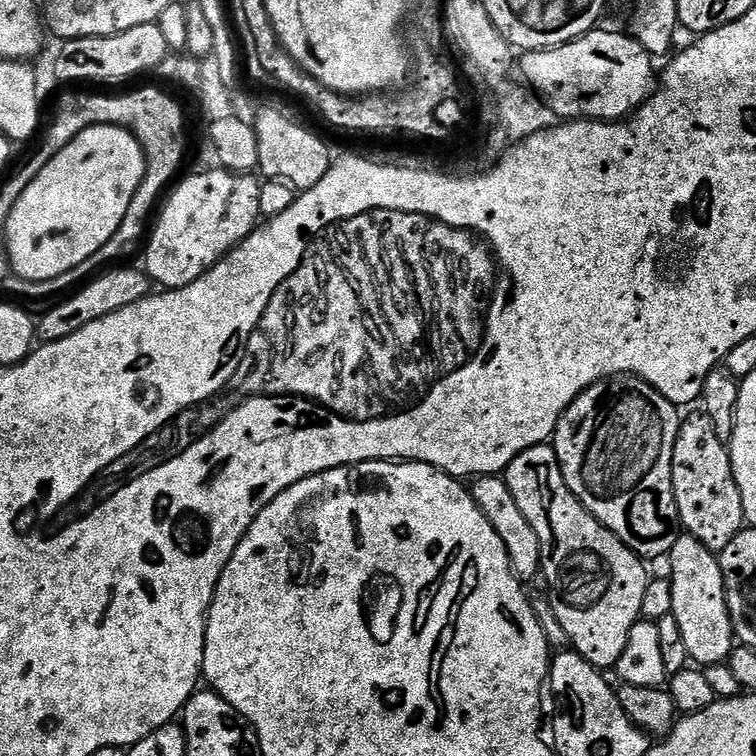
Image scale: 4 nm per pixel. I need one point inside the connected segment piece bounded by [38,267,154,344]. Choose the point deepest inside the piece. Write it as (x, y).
(107, 294)

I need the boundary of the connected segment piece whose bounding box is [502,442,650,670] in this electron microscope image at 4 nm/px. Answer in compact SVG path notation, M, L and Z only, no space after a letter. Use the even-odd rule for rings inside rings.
M551 443L527 448L518 454L518 458L514 458L514 462L510 462L502 475L510 486L510 494L514 494L514 502L518 502L518 510L522 510L526 522L534 526L534 534L538 534L542 550L542 576L548 579L547 591L550 593L552 609L558 622L562 622L562 630L566 630L569 645L597 670L615 668L618 658L622 658L622 650L626 650L630 630L641 619L642 598L650 579L650 573L644 569L645 561L629 550L607 526L598 522L598 518L590 515L584 503L571 492Z

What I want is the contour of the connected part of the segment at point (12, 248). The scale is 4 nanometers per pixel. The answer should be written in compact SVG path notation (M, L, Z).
M94 124L78 134L78 138L74 138L74 142L70 142L56 157L52 159L48 165L38 173L34 178L34 182L30 182L30 186L26 188L10 214L8 219L8 227L6 235L8 237L8 260L12 263L12 271L22 280L32 280L35 284L38 282L46 282L47 280L56 280L60 276L64 276L70 270L80 268L82 262L93 259L98 250L102 250L102 246L106 246L106 242L110 242L110 238L114 238L114 234L122 226L124 220L129 219L130 213L133 211L136 193L140 190L140 184L144 181L145 174L148 173L148 158L144 155L144 147L140 144L140 140L133 132L126 128L119 128L116 124Z

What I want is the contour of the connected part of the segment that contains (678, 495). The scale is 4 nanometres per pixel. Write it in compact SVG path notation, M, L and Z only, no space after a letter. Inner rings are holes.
M707 414L692 416L680 425L680 433L674 442L672 481L674 498L683 531L698 538L702 546L719 554L745 527L742 510L742 494L732 469L732 453L729 445L718 438L714 422Z

